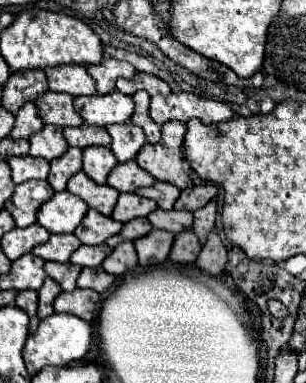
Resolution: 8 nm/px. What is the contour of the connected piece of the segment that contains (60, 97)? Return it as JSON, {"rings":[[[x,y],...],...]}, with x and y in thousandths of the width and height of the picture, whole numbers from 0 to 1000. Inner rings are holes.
{"rings":[[[154,238],[127,248],[114,274],[127,285],[141,321],[167,321],[193,332],[258,332],[271,321],[271,311],[239,285],[239,253],[219,243]]]}

